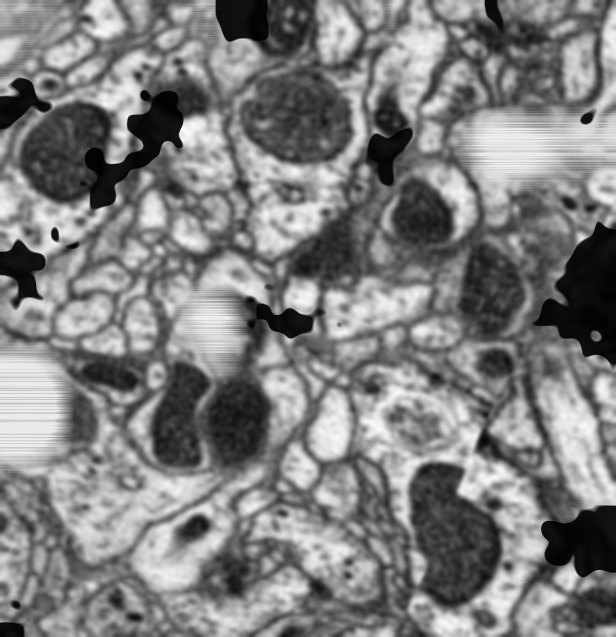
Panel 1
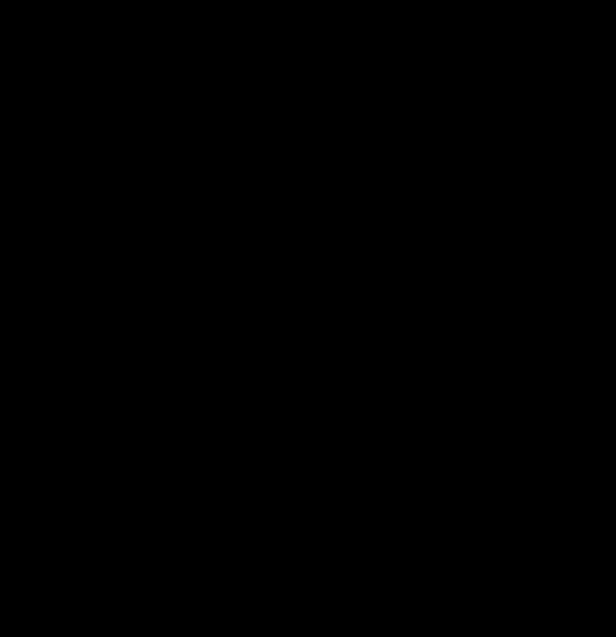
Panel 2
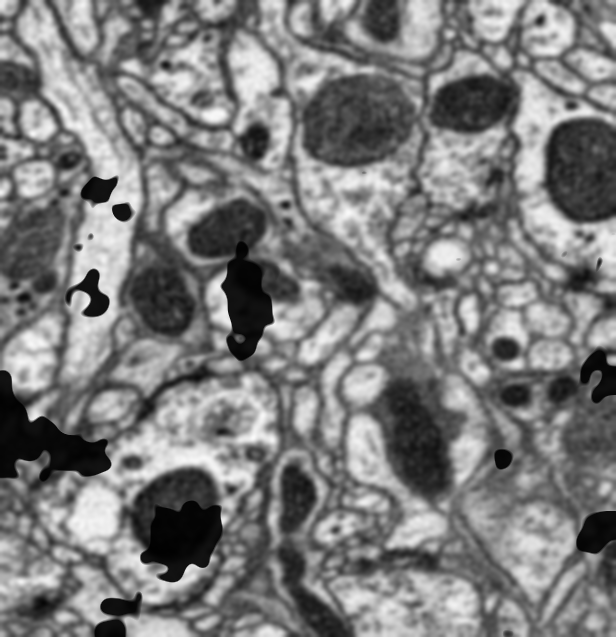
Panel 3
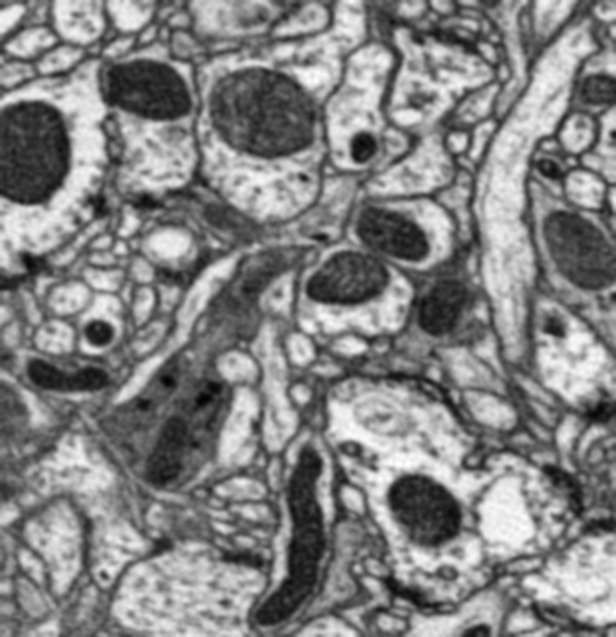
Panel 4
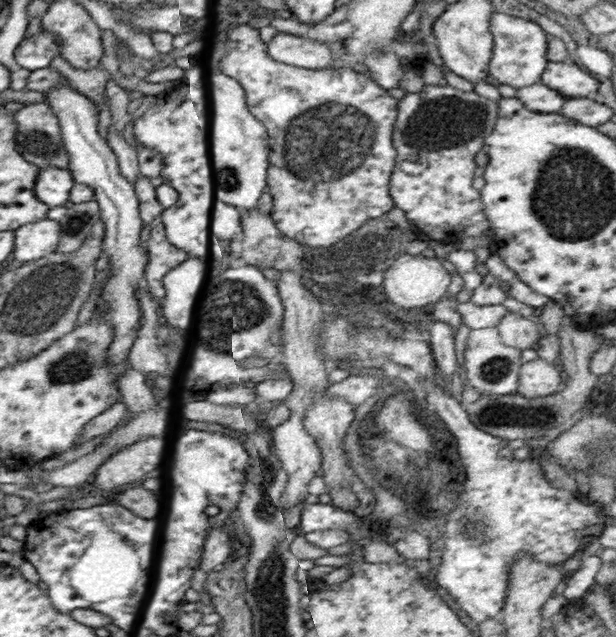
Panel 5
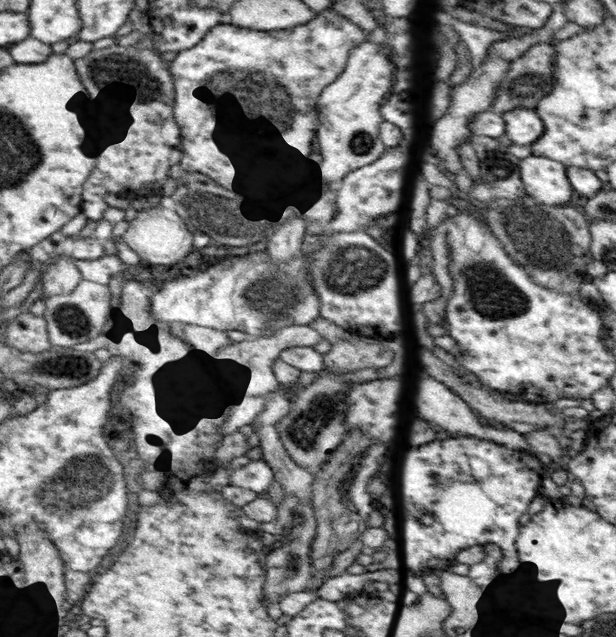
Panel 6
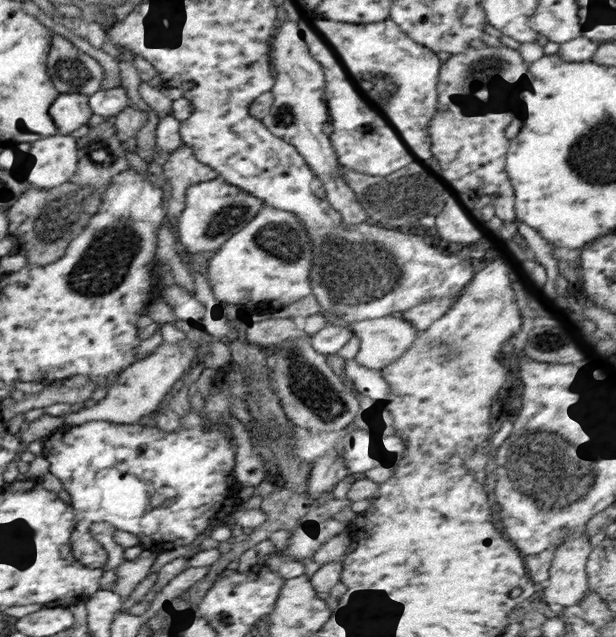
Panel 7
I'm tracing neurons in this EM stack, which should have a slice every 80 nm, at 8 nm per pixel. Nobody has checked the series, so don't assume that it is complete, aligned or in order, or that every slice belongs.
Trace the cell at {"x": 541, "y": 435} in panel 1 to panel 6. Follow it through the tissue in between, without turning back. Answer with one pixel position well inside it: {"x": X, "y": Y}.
{"x": 439, "y": 406}

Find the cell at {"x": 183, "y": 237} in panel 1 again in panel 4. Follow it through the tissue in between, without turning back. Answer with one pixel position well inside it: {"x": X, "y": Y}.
{"x": 173, "y": 248}

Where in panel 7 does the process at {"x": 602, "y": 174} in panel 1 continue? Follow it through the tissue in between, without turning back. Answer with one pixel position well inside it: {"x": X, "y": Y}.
{"x": 52, "y": 160}

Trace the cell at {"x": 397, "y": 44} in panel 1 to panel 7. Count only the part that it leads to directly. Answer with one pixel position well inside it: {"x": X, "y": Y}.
{"x": 299, "y": 113}

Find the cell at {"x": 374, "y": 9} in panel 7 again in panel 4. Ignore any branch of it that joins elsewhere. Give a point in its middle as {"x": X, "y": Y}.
{"x": 311, "y": 17}

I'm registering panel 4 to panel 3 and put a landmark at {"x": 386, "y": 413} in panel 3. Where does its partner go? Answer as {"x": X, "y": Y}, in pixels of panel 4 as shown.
{"x": 218, "y": 404}

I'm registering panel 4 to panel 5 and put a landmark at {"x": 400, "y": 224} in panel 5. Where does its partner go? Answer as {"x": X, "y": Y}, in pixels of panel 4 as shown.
{"x": 188, "y": 190}

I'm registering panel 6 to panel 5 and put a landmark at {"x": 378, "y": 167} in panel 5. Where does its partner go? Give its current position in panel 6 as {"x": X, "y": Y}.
{"x": 192, "y": 126}

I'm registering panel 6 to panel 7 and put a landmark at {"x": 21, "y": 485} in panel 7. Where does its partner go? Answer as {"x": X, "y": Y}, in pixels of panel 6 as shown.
{"x": 569, "y": 504}

